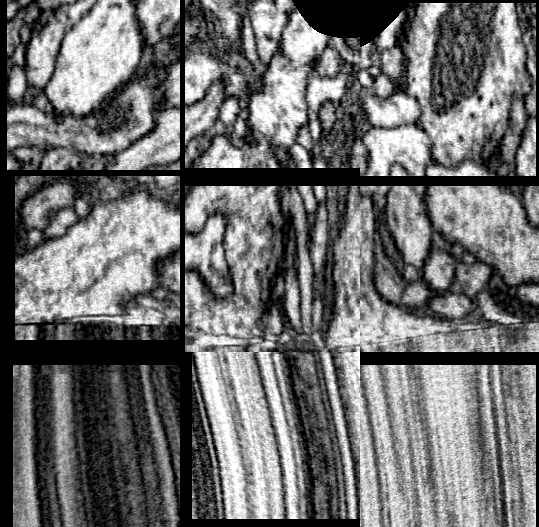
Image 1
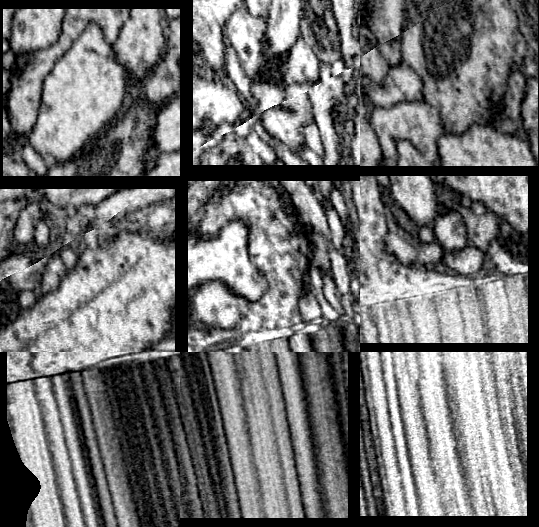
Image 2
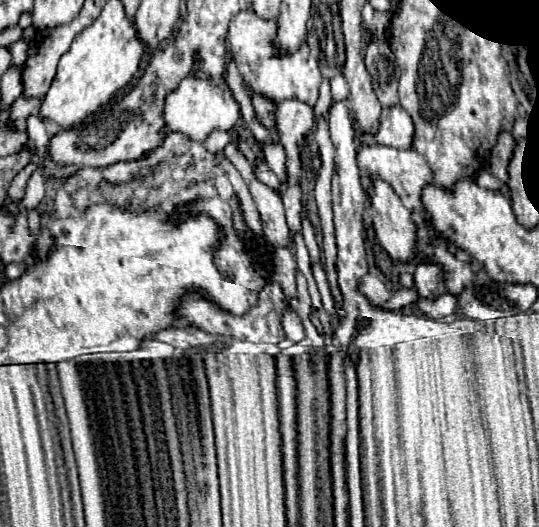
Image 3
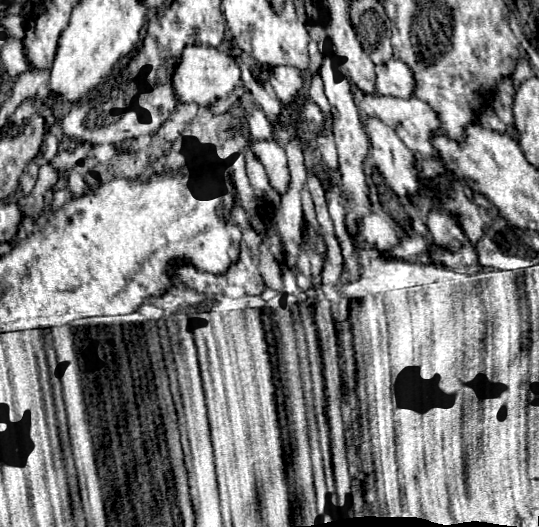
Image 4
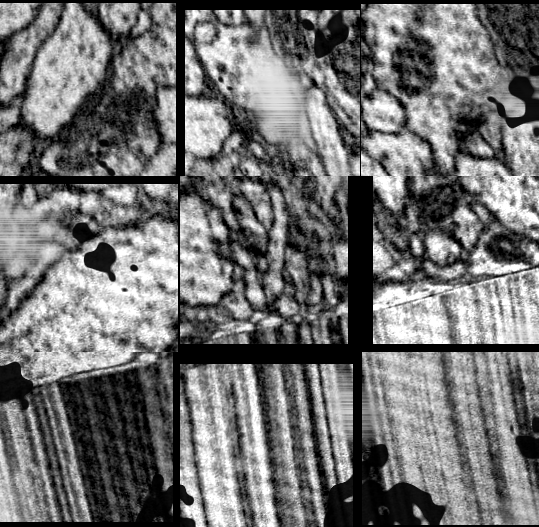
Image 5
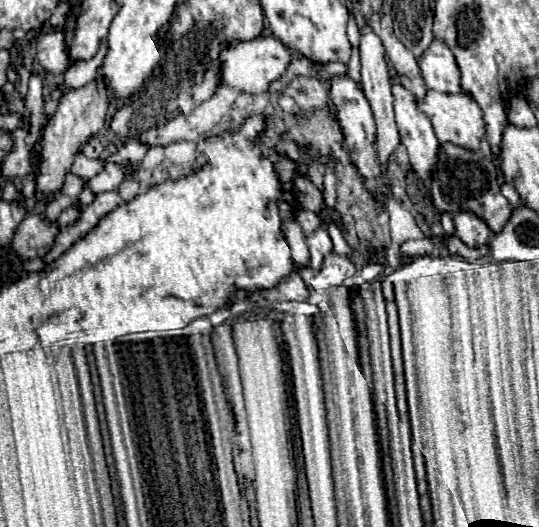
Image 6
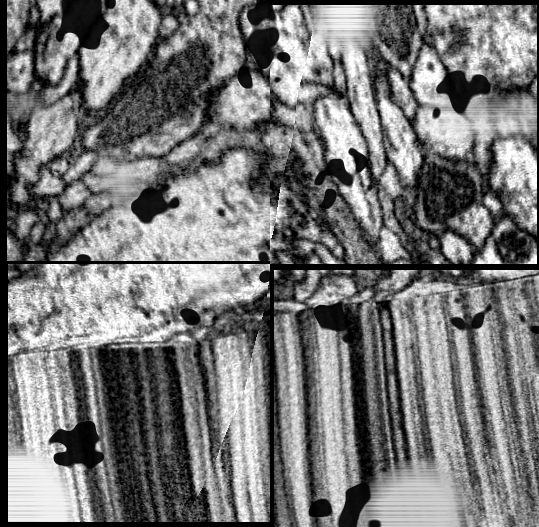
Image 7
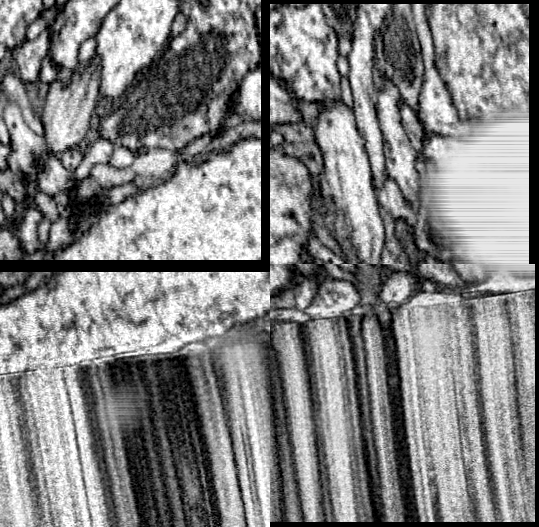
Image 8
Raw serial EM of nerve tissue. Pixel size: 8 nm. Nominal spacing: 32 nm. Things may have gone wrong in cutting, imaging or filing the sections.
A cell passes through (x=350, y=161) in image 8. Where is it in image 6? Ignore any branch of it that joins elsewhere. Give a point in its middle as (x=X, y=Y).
(x=357, y=121)

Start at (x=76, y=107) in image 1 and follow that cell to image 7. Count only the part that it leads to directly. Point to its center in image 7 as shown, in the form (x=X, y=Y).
(x=120, y=43)

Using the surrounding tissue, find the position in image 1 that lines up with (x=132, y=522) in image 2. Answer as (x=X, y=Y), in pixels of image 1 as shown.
(x=79, y=520)

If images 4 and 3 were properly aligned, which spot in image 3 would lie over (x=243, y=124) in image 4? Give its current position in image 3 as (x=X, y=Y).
(x=242, y=164)

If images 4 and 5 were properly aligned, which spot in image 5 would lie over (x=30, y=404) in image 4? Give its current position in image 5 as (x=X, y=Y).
(x=21, y=452)

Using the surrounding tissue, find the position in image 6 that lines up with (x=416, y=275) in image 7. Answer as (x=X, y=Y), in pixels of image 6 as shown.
(x=421, y=255)

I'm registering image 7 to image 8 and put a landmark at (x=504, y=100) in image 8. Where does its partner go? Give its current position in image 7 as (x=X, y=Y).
(x=503, y=69)

